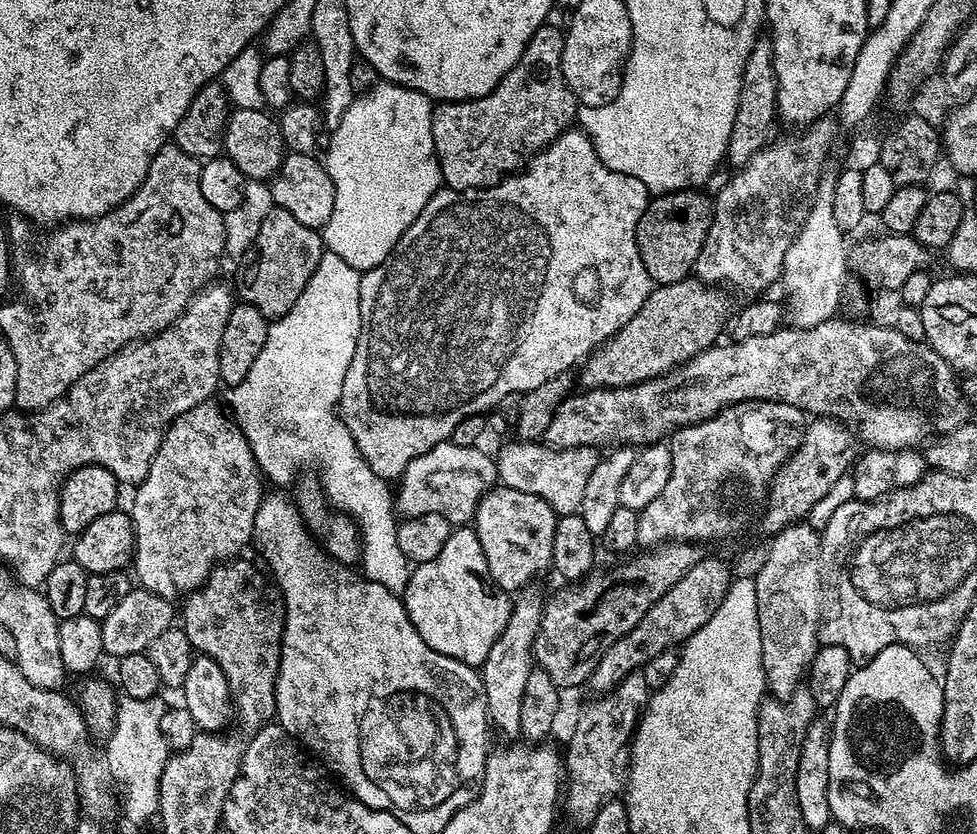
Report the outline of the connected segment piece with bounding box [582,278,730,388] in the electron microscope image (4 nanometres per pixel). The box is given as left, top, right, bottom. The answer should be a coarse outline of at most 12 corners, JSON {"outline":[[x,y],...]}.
{"outline":[[653,287],[587,357],[597,388],[681,367],[721,339],[723,287]]}

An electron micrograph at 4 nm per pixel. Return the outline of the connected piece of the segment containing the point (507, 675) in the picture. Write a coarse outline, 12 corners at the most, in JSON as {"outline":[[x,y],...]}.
{"outline":[[545,593],[515,597],[482,665],[488,719],[520,731]]}

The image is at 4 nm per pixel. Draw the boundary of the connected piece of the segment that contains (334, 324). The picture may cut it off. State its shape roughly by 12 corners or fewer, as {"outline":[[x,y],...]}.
{"outline":[[325,251],[227,407],[263,475],[348,488],[360,277]]}

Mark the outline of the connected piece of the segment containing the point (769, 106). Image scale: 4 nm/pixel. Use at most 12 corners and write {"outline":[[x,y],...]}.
{"outline":[[772,41],[746,60],[726,160],[744,168],[778,124]]}

